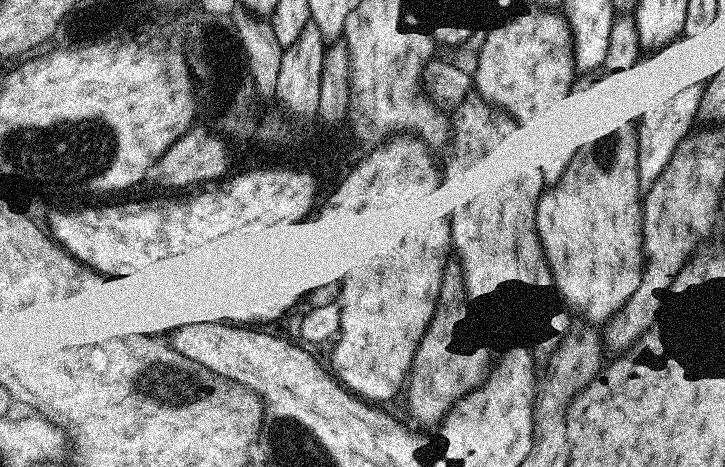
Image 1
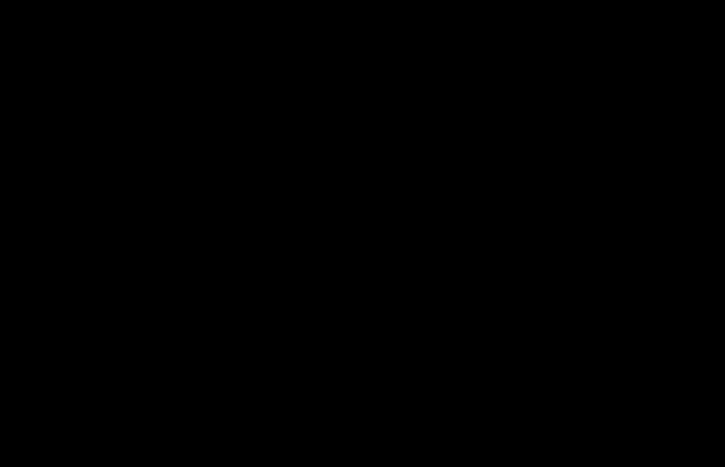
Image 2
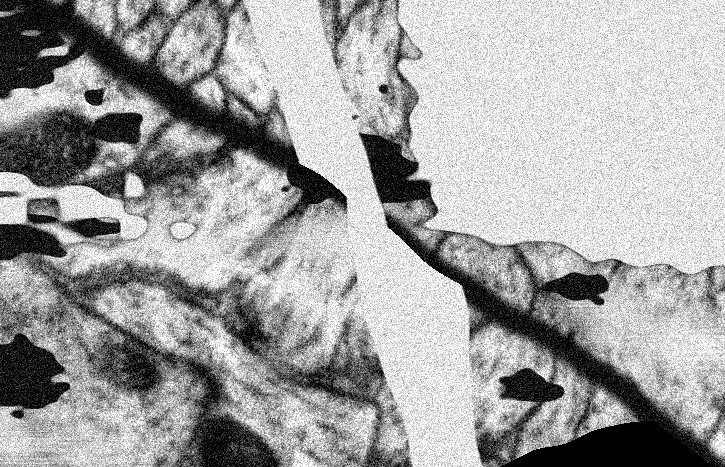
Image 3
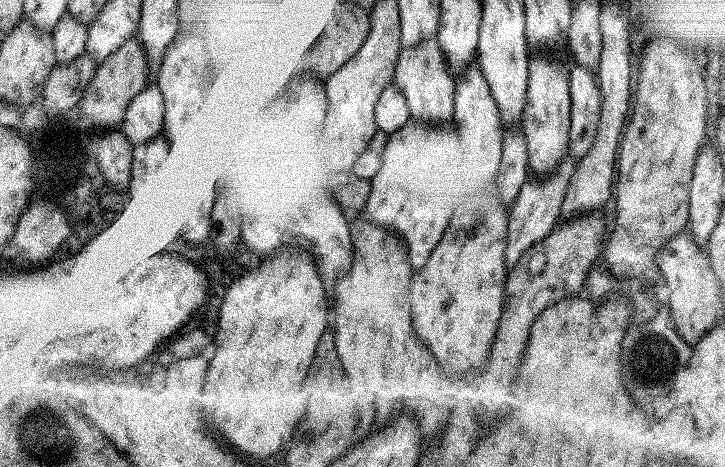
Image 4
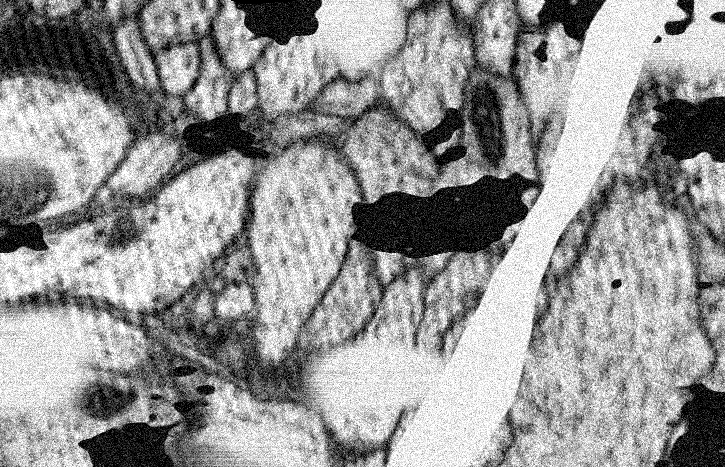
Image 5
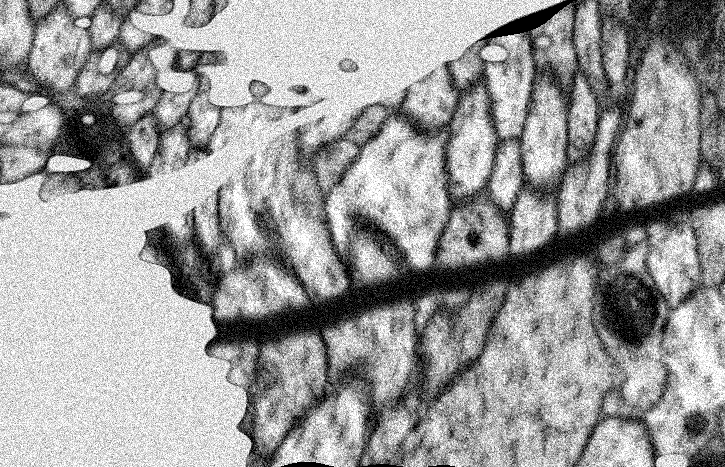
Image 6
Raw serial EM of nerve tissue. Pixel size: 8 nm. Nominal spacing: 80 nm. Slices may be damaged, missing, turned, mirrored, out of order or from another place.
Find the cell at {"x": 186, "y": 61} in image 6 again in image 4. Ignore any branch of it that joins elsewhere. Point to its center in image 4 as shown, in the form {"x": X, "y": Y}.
{"x": 160, "y": 23}

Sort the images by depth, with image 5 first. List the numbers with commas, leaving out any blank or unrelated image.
5, 3, 1, 4, 6

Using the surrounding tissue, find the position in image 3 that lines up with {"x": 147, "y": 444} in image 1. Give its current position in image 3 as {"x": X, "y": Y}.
{"x": 84, "y": 425}

